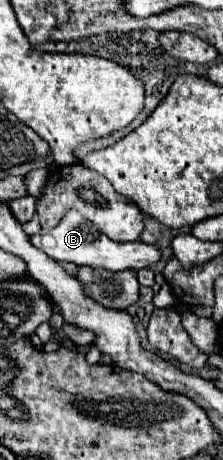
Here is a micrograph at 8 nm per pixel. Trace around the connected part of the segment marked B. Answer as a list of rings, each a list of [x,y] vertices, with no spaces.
[[[68,209],[60,223],[52,227],[50,231],[42,235],[30,235],[30,241],[34,247],[42,249],[46,255],[50,255],[56,261],[70,261],[76,265],[90,265],[90,267],[102,267],[108,271],[124,271],[124,269],[142,269],[160,259],[160,251],[154,245],[146,245],[140,241],[134,243],[116,243],[108,239],[92,221],[84,219],[76,209]]]

